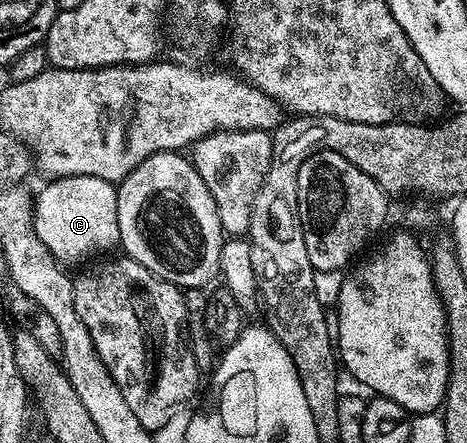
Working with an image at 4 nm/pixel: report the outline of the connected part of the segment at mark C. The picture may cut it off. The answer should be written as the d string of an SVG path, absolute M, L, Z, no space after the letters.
M95 176L55 178L35 198L34 229L64 265L115 248L119 241L118 193L115 184Z

